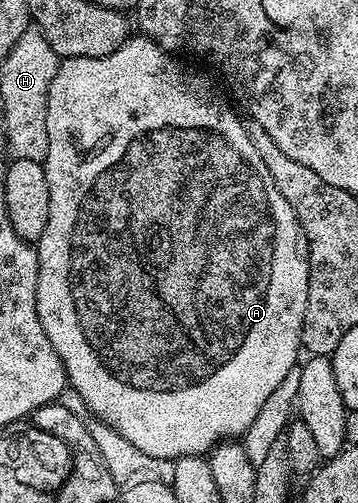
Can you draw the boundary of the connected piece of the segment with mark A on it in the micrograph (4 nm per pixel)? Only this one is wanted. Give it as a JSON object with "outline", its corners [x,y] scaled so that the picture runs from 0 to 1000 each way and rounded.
{"outline":[[[366,72],[338,95],[327,95],[327,103],[304,103],[304,111],[179,115],[168,121],[159,151],[148,151],[148,167],[137,167],[137,199],[126,223],[126,254],[137,262],[137,302],[120,332],[137,358],[137,437],[126,437],[126,461],[115,461],[103,483],[109,501],[103,628],[115,636],[115,652],[126,652],[126,668],[137,668],[137,684],[148,684],[148,700],[159,700],[182,732],[196,773],[221,781],[226,795],[263,829],[304,843],[338,867],[349,867],[349,875],[360,875],[372,891],[394,891],[394,899],[416,907],[480,915],[542,903],[575,905],[612,885],[617,873],[665,873],[696,851],[696,843],[707,843],[707,835],[718,831],[718,819],[729,815],[729,803],[740,803],[740,795],[751,795],[757,781],[771,775],[774,763],[796,755],[807,732],[818,732],[838,718],[841,652],[852,636],[852,596],[863,588],[858,479],[818,414],[807,414],[807,398],[796,398],[796,390],[774,382],[774,366],[763,366],[763,350],[751,350],[751,334],[740,334],[729,310],[718,310],[718,294],[701,272],[690,268],[687,249],[676,241],[668,245],[665,231],[645,221],[642,207],[648,205],[631,193],[623,197],[589,173],[589,163],[573,149],[553,147],[550,141],[531,139],[522,131],[508,131],[489,115],[497,113],[436,91],[425,76]]]}

